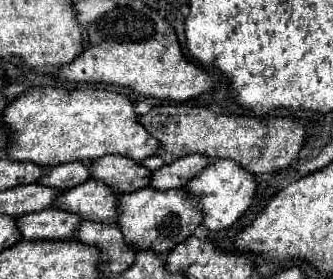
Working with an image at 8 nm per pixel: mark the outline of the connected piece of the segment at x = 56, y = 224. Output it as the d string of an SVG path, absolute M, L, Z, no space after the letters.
M46 208L26 214L18 220L18 228L26 240L70 240L82 218L62 208Z

